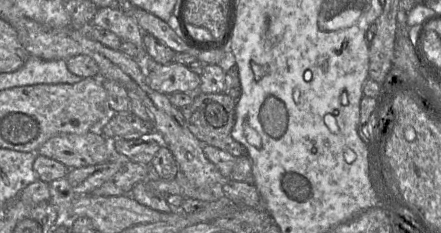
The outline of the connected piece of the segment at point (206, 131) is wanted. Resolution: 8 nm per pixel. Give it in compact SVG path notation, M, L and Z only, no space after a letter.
M197 91L193 102L180 110L186 126L202 144L227 151L235 157L248 156L247 148L231 135L236 123L236 100L234 98L224 92L206 94Z

